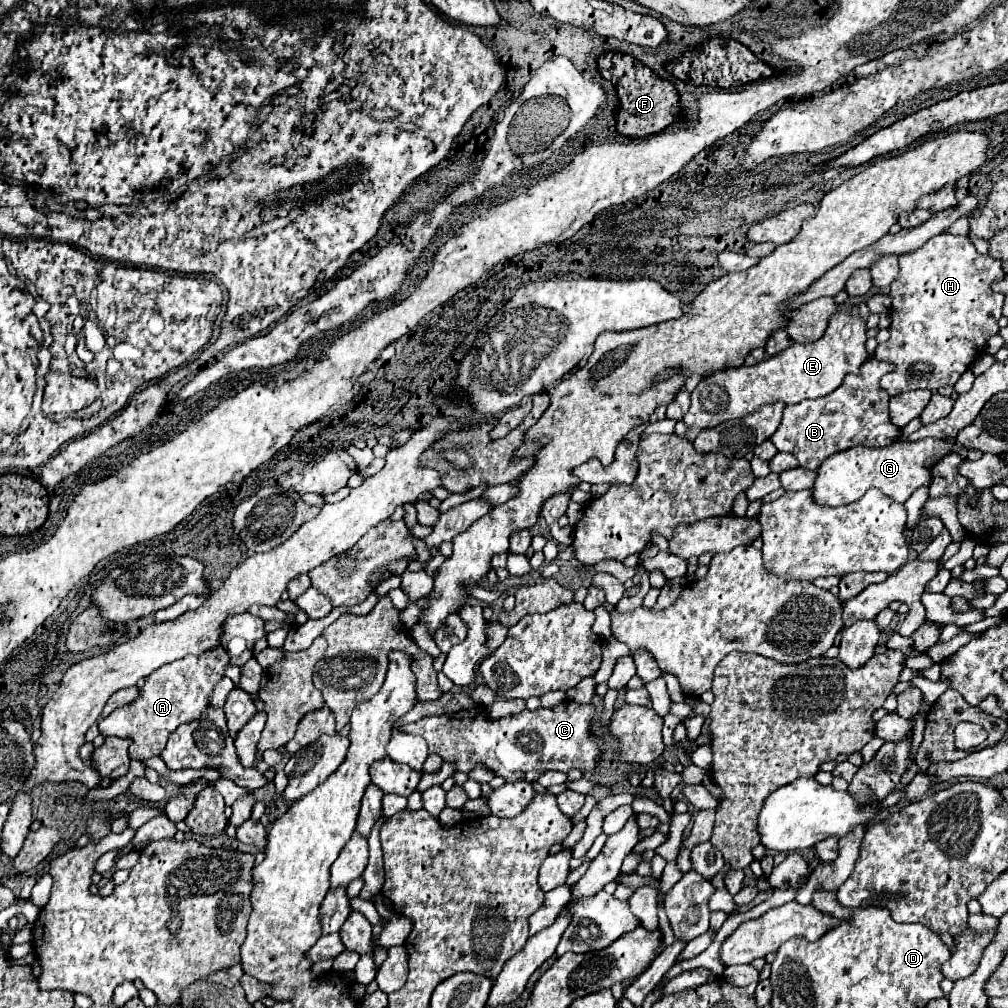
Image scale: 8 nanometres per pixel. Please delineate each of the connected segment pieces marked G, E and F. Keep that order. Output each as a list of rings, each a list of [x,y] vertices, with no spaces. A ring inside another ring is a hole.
[[[898,439],[890,447],[852,447],[846,451],[840,451],[832,457],[828,457],[820,469],[818,477],[814,483],[814,499],[820,505],[846,505],[852,501],[858,501],[868,489],[876,487],[880,489],[886,497],[890,497],[896,503],[904,503],[918,487],[930,485],[932,479],[932,467],[928,463],[934,463],[948,455],[954,449],[952,441],[942,441],[942,439],[922,439],[922,441],[902,441]]]
[[[846,311],[836,313],[830,319],[826,333],[806,345],[790,345],[786,351],[764,359],[752,367],[736,367],[718,371],[698,383],[692,391],[690,411],[684,415],[686,427],[712,429],[730,419],[742,419],[754,411],[760,411],[770,403],[786,403],[794,405],[804,399],[818,399],[830,395],[848,373],[858,375],[860,365],[868,357],[866,349],[866,321],[858,315],[850,315]]]
[[[606,53],[598,59],[598,67],[600,67],[600,73],[614,83],[618,97],[622,101],[622,107],[620,107],[620,113],[616,119],[616,129],[622,135],[626,135],[630,139],[642,139],[642,137],[660,133],[668,125],[684,119],[684,109],[680,107],[680,93],[676,91],[676,87],[670,81],[658,77],[642,61],[638,61],[630,55]]]

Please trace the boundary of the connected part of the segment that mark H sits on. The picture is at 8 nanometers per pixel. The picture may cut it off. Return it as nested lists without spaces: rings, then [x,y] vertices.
[[[942,233],[930,239],[920,249],[900,257],[900,277],[890,285],[892,297],[892,323],[890,339],[876,347],[874,357],[880,361],[890,361],[894,371],[880,379],[882,387],[890,395],[900,395],[914,389],[936,391],[944,385],[954,385],[960,375],[980,357],[986,347],[986,339],[998,333],[998,319],[1002,317],[1004,295],[994,293],[990,285],[1006,277],[1002,263],[988,255],[980,255],[968,237]]]

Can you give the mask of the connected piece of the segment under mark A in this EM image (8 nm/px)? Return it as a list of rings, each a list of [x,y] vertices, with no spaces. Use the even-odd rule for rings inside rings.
[[[216,647],[214,651],[208,651],[202,657],[188,655],[180,661],[168,663],[154,671],[144,687],[142,695],[130,703],[104,717],[99,723],[99,731],[104,737],[129,737],[135,742],[135,750],[130,750],[130,758],[145,761],[162,753],[168,735],[180,727],[182,723],[200,719],[206,713],[206,707],[210,705],[208,697],[214,689],[214,685],[224,677],[224,669],[228,667],[230,659],[224,655],[222,647]]]

